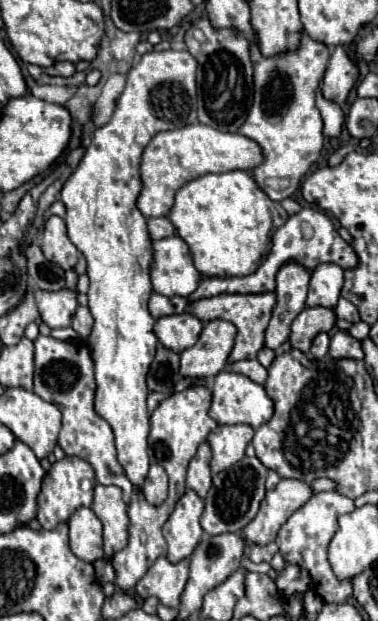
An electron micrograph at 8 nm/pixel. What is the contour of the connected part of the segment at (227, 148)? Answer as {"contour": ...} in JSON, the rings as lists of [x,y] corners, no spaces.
{"contour":[[[194,123],[174,131],[160,131],[146,145],[140,161],[142,191],[138,209],[144,217],[166,217],[174,205],[174,193],[186,183],[206,173],[226,173],[234,169],[252,171],[262,163],[260,145],[238,133],[222,133],[208,125]]]}

